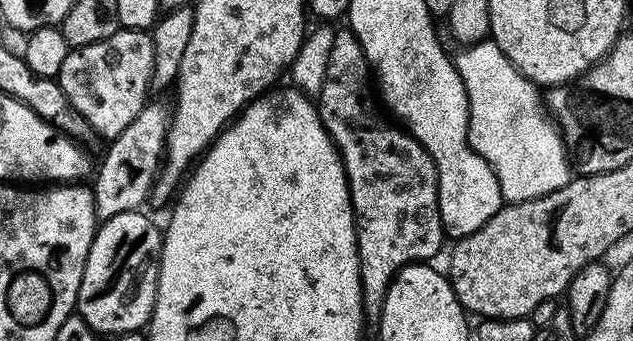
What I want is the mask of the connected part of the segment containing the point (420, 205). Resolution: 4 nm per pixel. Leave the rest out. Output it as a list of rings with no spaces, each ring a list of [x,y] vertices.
[[[348,27],[337,29],[335,43],[331,43],[331,55],[327,59],[327,79],[321,92],[316,94],[315,104],[323,127],[341,154],[345,178],[349,184],[349,198],[353,204],[353,222],[357,224],[357,254],[365,316],[377,319],[381,316],[381,308],[395,274],[405,265],[432,262],[441,244],[447,241],[439,211],[437,168],[429,152],[408,131],[398,127],[392,120],[389,122],[381,118],[382,110],[371,88],[369,60],[365,57],[359,39]]]

